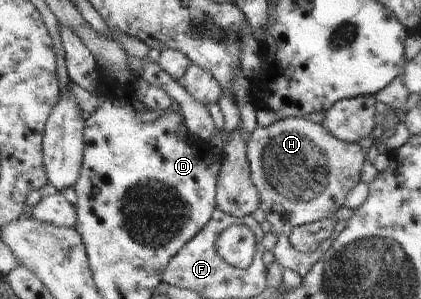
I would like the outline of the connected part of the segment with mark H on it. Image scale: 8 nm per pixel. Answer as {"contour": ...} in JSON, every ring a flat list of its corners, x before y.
{"contour":[[287,118,278,120,267,127,255,127,248,140,247,157,251,166,251,177,259,190,261,198,260,209,265,212,266,220,271,224,272,232,276,233,279,241,273,250,275,259,285,268,297,272,304,278,322,260,330,250,334,236,324,240,313,253,298,252,290,242,290,232,296,226,318,222,324,218,334,218,340,208,346,206,348,194,356,188,362,180,362,166,366,160,368,150,374,146,382,145,382,139,366,137,360,142,344,142,332,134,322,123,314,123,302,118]]}

